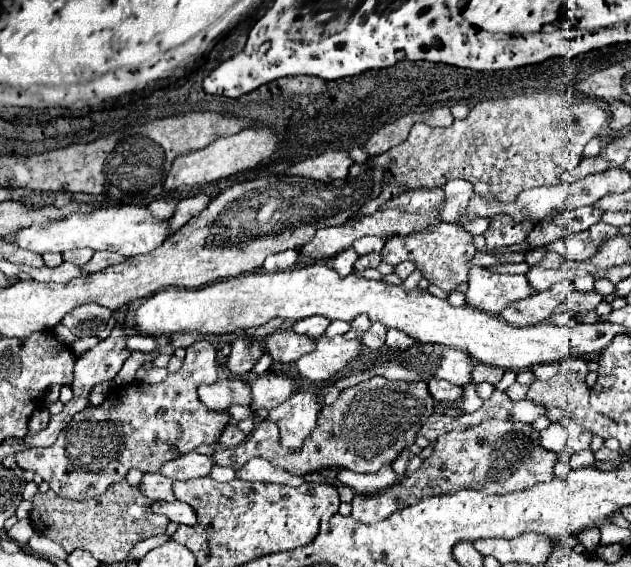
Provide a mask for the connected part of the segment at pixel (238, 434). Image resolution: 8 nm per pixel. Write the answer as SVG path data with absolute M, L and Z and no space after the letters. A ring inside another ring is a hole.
M231 422L231 424L227 424L227 428L225 428L225 432L221 434L221 438L219 438L217 444L223 446L223 448L229 448L229 446L237 446L237 444L241 444L245 438L247 438L247 436L237 428L237 424Z

